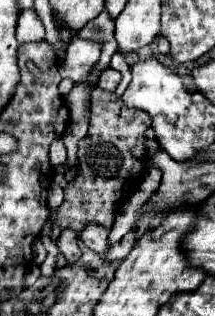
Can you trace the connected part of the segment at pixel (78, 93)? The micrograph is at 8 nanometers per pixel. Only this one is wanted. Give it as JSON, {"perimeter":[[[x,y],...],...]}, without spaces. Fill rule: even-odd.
{"perimeter":[[[79,82],[73,86],[73,90],[67,96],[67,106],[71,110],[73,120],[81,120],[87,116],[87,100],[91,98],[91,88],[85,82]]]}

